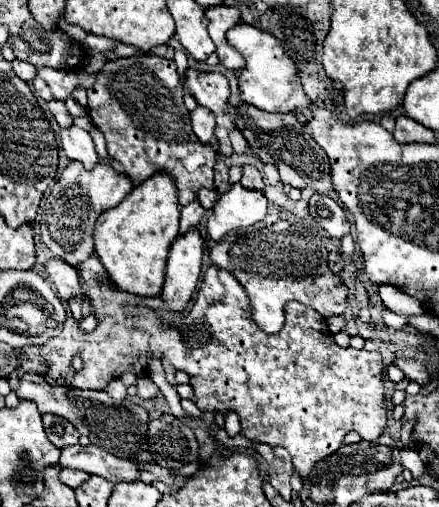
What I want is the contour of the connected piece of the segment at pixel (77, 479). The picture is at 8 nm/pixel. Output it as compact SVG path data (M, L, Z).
M62 468L60 470L60 480L70 486L70 488L78 488L84 480L88 480L88 474L86 472L80 472L80 470L68 470L68 468Z

